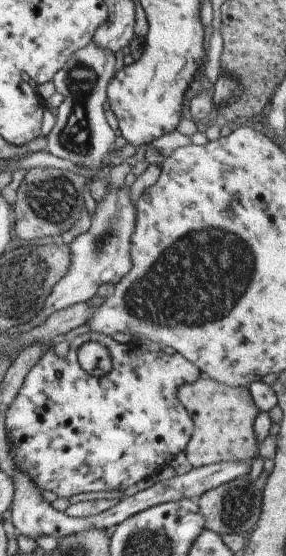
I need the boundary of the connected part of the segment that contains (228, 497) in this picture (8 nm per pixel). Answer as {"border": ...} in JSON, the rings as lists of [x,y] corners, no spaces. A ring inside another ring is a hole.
{"border":[[[238,476],[216,488],[207,490],[196,498],[198,512],[203,518],[203,528],[219,535],[243,535],[250,532],[260,516],[261,494],[262,490],[256,487],[255,482],[250,482],[246,476]]]}

